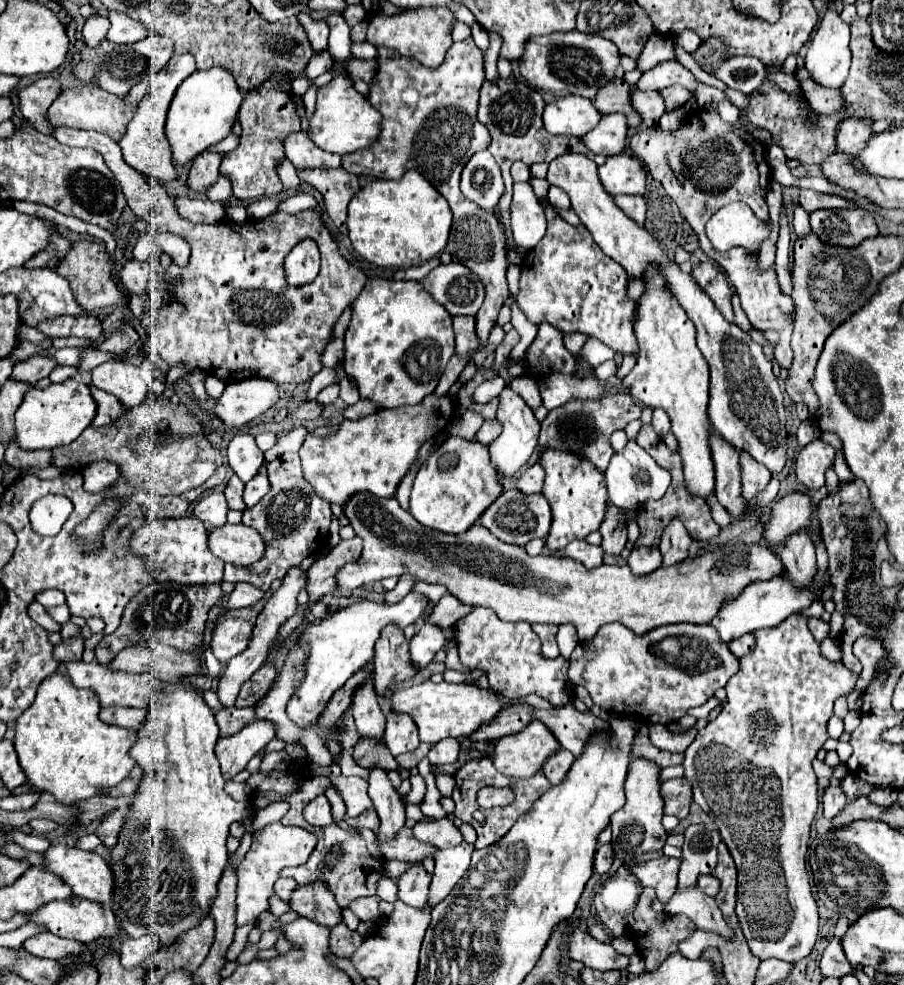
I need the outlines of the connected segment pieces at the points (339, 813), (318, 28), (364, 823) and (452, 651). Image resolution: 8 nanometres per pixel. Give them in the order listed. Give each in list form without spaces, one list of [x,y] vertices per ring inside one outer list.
[[[333,786],[325,790],[325,796],[327,796],[327,798],[329,798],[329,802],[331,802],[335,824],[339,824],[339,822],[347,816],[347,806],[345,806],[345,802],[341,800],[341,796],[335,792],[335,788],[333,788]]]
[[[301,12],[301,14],[297,14],[297,20],[299,20],[301,26],[305,28],[309,40],[311,40],[313,52],[325,50],[325,48],[327,48],[327,36],[329,36],[329,26],[325,24],[325,18],[315,20],[311,14]]]
[[[365,810],[357,818],[345,818],[345,822],[355,828],[371,828],[371,830],[379,828],[379,816],[375,810]]]
[[[451,628],[447,630],[447,640],[449,640],[449,648],[447,648],[447,668],[453,668],[453,670],[461,670],[461,672],[467,672],[467,668],[459,662],[459,656],[457,656],[457,648],[455,648],[455,642],[453,642],[453,632]]]

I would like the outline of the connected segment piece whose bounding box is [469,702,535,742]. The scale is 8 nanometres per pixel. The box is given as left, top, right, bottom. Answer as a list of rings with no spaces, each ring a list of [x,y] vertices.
[[[517,702],[511,708],[503,708],[489,724],[483,724],[475,734],[471,734],[471,740],[499,740],[503,736],[511,736],[521,732],[531,720],[533,720],[535,708],[525,702]]]

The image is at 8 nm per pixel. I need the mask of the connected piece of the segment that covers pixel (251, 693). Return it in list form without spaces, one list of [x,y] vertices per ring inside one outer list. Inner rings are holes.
[[[261,666],[243,686],[241,692],[237,696],[235,708],[247,708],[247,706],[255,706],[271,688],[275,680],[275,668],[273,666]]]

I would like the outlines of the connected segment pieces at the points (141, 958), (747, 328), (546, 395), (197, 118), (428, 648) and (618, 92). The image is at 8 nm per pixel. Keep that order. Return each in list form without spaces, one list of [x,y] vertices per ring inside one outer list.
[[[149,934],[141,938],[127,938],[121,946],[121,966],[123,968],[135,968],[141,966],[151,954],[159,950],[159,938]]]
[[[733,291],[732,294],[734,294],[732,295],[732,298],[731,298],[733,309],[735,312],[734,323],[737,324],[737,326],[739,326],[739,328],[741,328],[743,332],[748,334],[751,330],[753,330],[754,327],[751,325],[744,311],[741,308],[739,296],[735,291]]]
[[[649,264],[645,270],[645,292],[637,300],[635,308],[635,336],[639,342],[637,366],[625,378],[587,378],[579,380],[577,376],[551,374],[541,380],[543,406],[553,410],[567,400],[585,398],[601,400],[607,392],[629,392],[633,398],[643,402],[647,407],[659,406],[671,418],[671,432],[679,440],[679,454],[683,458],[685,482],[691,494],[707,498],[715,486],[713,460],[709,450],[709,420],[707,420],[707,400],[709,400],[709,366],[701,356],[701,350],[695,342],[695,324],[689,320],[687,312],[681,310],[677,298],[669,294],[665,278],[655,264]]]
[[[213,66],[209,70],[193,72],[193,76],[189,76],[177,88],[167,114],[165,134],[173,148],[173,160],[177,164],[187,164],[209,146],[227,138],[237,120],[241,100],[243,96],[237,88],[237,82],[233,80],[233,74],[227,72],[227,68]]]
[[[423,624],[423,628],[419,630],[417,636],[411,638],[411,662],[417,670],[425,668],[433,656],[443,648],[445,644],[445,634],[435,626],[435,624]]]
[[[619,78],[611,84],[607,84],[605,88],[601,88],[593,100],[593,104],[597,106],[599,112],[605,112],[605,114],[611,114],[611,112],[623,112],[627,118],[629,118],[629,126],[637,128],[643,124],[639,112],[633,108],[631,100],[631,86]]]

